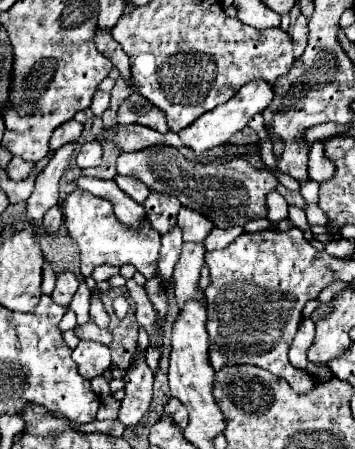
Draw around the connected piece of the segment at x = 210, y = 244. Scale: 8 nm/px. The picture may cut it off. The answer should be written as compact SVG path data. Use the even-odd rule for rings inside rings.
M214 228L208 238L204 240L204 246L206 250L216 250L216 248L226 248L232 240L236 240L244 230L242 228L228 228L228 230L220 230L220 228Z

